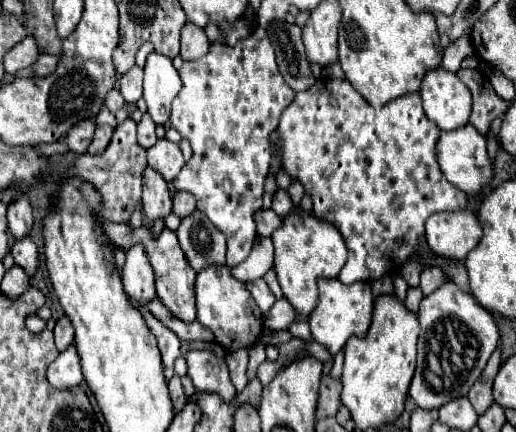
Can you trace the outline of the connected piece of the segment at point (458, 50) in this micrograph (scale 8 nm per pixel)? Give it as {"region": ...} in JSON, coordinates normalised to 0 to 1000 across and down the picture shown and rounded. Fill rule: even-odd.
{"region":[[[893,86],[893,90],[878,95],[859,123],[859,160],[886,169],[890,155],[893,155],[893,141],[905,127],[917,127],[917,109],[913,109],[909,86]]]}

